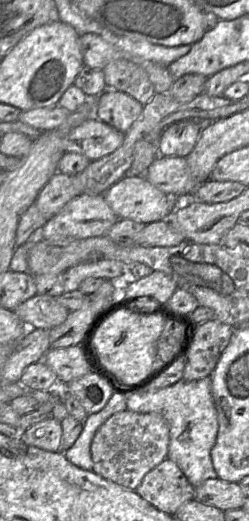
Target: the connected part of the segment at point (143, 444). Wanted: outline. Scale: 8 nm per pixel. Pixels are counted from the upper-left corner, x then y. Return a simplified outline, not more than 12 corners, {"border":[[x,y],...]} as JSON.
{"border":[[130,410],[96,431],[96,474],[131,490],[168,457],[170,426]]}

